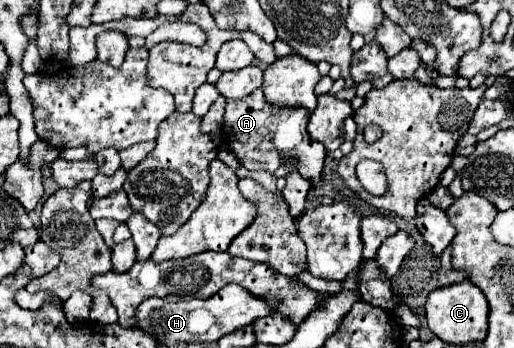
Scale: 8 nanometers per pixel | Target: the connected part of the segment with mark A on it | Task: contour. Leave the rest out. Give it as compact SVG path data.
M254 90L242 100L228 100L224 112L224 138L230 150L248 170L266 170L278 178L286 178L292 170L298 170L302 178L310 180L312 186L322 186L322 170L326 148L311 140L306 132L310 112L302 108L278 108L266 102L260 90Z

